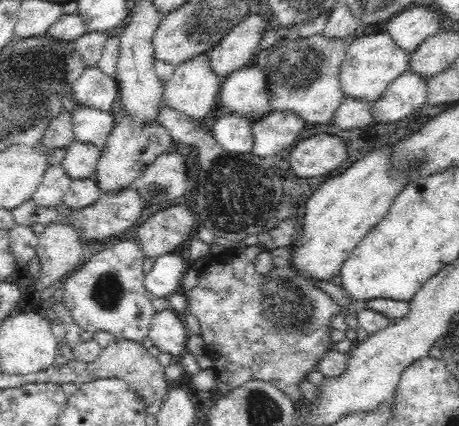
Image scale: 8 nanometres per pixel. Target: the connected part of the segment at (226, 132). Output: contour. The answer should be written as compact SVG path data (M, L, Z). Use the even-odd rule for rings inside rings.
M223 115L212 126L212 137L227 152L251 153L254 145L252 123L243 116Z

